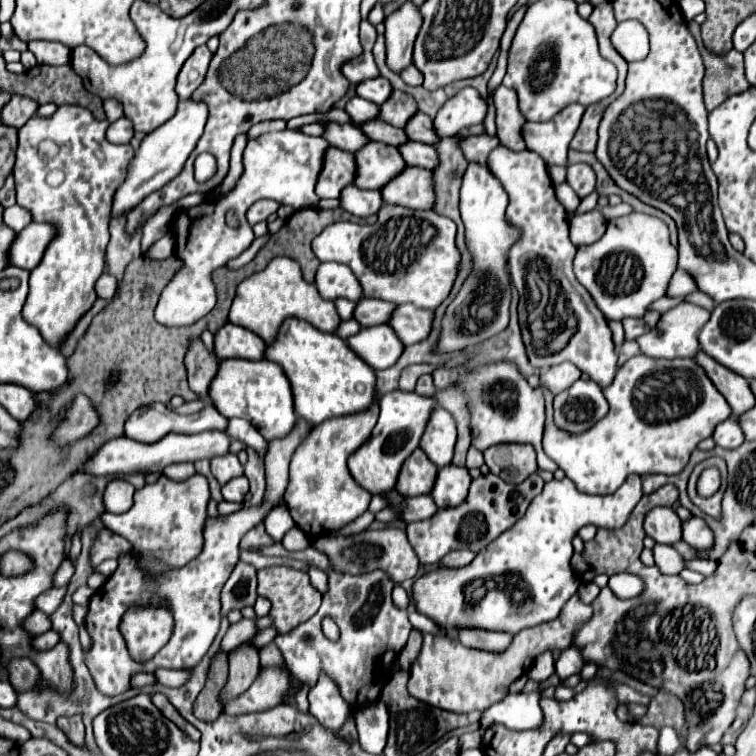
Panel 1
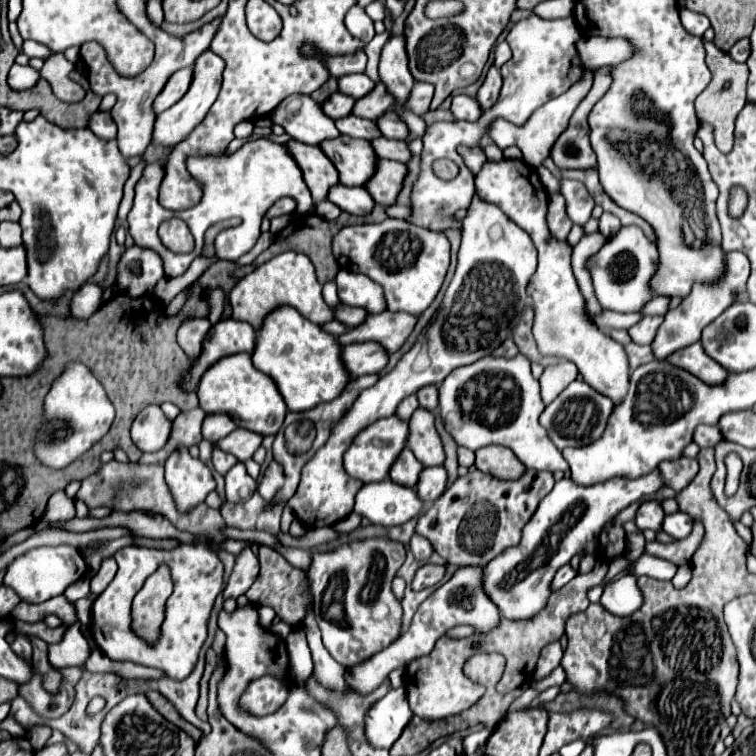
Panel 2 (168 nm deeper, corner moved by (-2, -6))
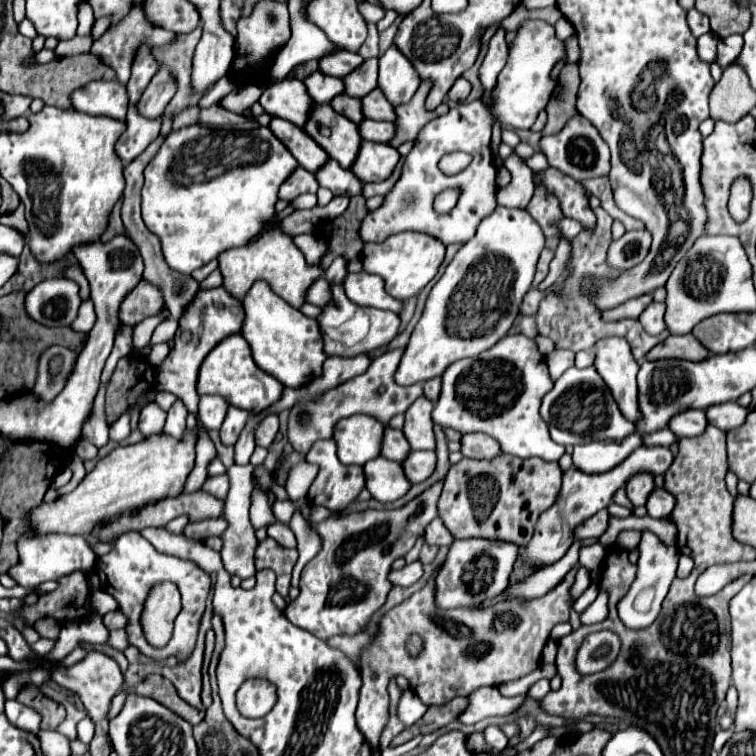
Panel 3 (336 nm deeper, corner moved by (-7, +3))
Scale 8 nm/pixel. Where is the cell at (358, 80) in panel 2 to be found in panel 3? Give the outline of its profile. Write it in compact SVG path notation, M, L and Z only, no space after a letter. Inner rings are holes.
M339 50L339 54L331 54L331 58L323 58L321 64L321 72L335 76L335 78L345 78L347 74L351 74L355 68L359 68L363 64L363 58L355 52L349 50Z

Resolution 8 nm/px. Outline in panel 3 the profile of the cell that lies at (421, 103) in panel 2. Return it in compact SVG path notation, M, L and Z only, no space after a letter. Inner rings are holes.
M421 80L421 86L419 86L419 90L415 92L415 96L411 98L411 102L395 108L395 112L397 112L397 122L395 122L397 134L395 134L395 138L391 140L391 146L397 148L399 144L403 144L403 142L407 142L407 140L415 140L417 134L421 132L421 128L423 128L431 118L437 118L437 116L441 116L441 114L445 114L445 112L449 110L445 102L443 102L441 106L437 106L435 110L427 110L427 108L425 108L425 98L427 98L431 86L433 86L431 80Z

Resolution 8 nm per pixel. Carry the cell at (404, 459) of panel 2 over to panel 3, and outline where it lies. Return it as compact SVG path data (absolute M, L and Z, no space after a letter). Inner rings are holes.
M387 428L385 430L385 438L383 438L383 450L381 456L385 456L387 460L395 460L395 462L405 462L405 458L409 456L411 446L407 442L407 438L403 436L401 430L393 430Z

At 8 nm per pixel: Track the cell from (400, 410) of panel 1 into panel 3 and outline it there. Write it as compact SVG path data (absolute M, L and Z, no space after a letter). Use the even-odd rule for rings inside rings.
M355 414L339 422L333 438L337 442L339 460L343 464L365 466L367 462L379 458L385 428L387 424L367 414Z

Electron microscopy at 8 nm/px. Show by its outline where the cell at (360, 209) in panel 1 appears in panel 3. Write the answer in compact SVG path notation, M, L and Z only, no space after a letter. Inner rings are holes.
M329 160L323 170L319 170L317 180L323 188L329 188L333 196L359 196L363 194L363 182L355 178L353 172L343 170L335 160Z

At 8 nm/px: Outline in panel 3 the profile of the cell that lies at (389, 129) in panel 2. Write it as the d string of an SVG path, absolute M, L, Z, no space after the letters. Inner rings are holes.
M377 88L371 94L367 94L365 100L361 100L363 112L367 118L371 120L385 120L385 122L395 122L395 108L391 106L391 102L383 96L383 92Z

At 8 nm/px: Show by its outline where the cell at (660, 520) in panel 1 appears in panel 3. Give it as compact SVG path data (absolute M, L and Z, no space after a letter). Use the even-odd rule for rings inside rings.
M641 474L639 478L631 478L631 482L627 482L627 496L633 502L633 506L645 506L653 490L655 482L651 474Z

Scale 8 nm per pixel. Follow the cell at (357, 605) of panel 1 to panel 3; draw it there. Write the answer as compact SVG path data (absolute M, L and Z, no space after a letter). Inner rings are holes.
M441 484L431 486L427 492L411 500L401 510L367 510L363 514L351 516L335 516L315 526L315 532L321 538L319 554L305 566L301 574L301 594L297 600L289 602L285 608L285 616L291 624L311 632L321 640L329 640L333 636L355 636L365 632L371 616L385 604L389 590L393 588L389 580L391 564L397 558L403 558L415 544L417 536L423 534L423 528L437 516L437 498L441 494Z

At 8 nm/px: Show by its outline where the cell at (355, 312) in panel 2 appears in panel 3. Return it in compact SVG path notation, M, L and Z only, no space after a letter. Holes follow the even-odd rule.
M319 278L319 282L315 282L315 286L311 286L311 290L307 292L307 302L315 304L315 306L327 306L331 302L331 288L329 282L325 278Z

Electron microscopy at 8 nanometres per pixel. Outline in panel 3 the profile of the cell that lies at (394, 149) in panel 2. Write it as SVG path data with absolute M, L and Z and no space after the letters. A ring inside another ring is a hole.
M363 120L363 124L359 124L359 130L363 134L363 140L371 140L371 142L391 142L391 138L395 136L395 126L393 122L377 122L377 120Z

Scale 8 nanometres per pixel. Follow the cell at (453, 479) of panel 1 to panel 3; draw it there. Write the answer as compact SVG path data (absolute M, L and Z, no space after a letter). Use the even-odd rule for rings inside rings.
M411 452L407 456L407 462L403 462L403 470L413 484L425 482L435 472L435 466L437 466L435 452Z

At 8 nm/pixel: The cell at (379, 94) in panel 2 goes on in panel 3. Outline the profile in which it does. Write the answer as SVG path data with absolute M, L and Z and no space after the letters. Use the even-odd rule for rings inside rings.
M365 60L363 66L359 66L359 70L351 72L347 78L343 78L345 82L345 94L353 96L353 98L363 98L369 92L373 92L377 88L377 60Z

